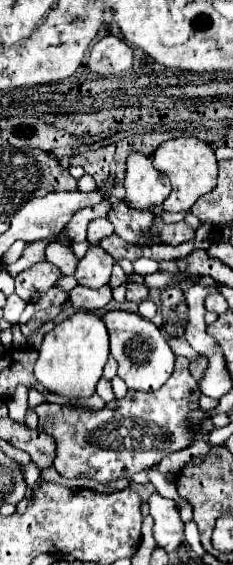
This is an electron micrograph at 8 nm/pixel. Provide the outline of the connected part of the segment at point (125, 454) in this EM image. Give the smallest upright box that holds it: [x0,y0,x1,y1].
[39,356,213,484]

